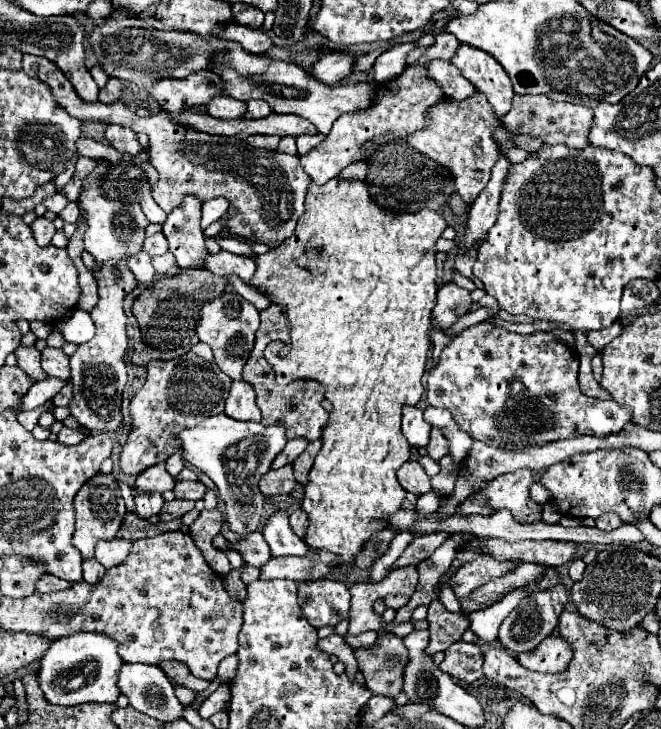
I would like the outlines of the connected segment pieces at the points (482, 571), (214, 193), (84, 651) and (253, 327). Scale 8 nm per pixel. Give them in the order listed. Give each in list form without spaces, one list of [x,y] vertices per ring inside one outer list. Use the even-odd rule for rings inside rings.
[[[476,554],[476,558],[468,562],[468,566],[462,566],[460,572],[450,576],[448,584],[458,598],[466,598],[472,590],[476,590],[476,586],[482,586],[484,582],[490,582],[492,578],[512,570],[514,570],[512,560],[496,562],[494,558],[484,558],[484,554],[480,556]]]
[[[26,54],[22,60],[22,70],[28,76],[44,82],[52,90],[56,104],[74,118],[86,122],[120,124],[136,132],[146,132],[150,136],[150,164],[158,170],[158,184],[152,188],[152,196],[166,214],[178,208],[184,196],[196,196],[200,202],[222,196],[234,206],[234,214],[222,222],[222,234],[232,234],[244,238],[246,242],[262,242],[272,248],[280,246],[288,236],[292,236],[298,218],[304,214],[304,196],[310,184],[310,178],[300,166],[298,156],[270,150],[252,150],[252,146],[238,138],[196,134],[196,130],[184,130],[182,126],[168,122],[164,114],[138,118],[122,102],[80,102],[68,78],[64,78],[64,74],[60,74],[60,70],[56,70],[56,66],[52,66],[46,58]]]
[[[88,632],[72,634],[68,638],[52,642],[50,648],[44,652],[38,670],[38,684],[48,704],[56,706],[78,706],[84,702],[114,704],[120,696],[120,690],[116,686],[116,670],[120,662],[122,658],[116,654],[116,642],[112,642],[112,638],[108,638],[106,634],[88,634]],[[78,674],[84,674],[86,682],[82,688],[70,690],[68,682]]]
[[[228,292],[228,294],[222,294],[202,306],[196,334],[198,334],[200,342],[206,342],[212,346],[214,362],[218,364],[218,368],[224,374],[228,374],[232,380],[240,380],[242,368],[244,368],[244,364],[252,352],[252,346],[254,346],[254,334],[256,334],[258,326],[260,326],[258,310],[242,296]]]

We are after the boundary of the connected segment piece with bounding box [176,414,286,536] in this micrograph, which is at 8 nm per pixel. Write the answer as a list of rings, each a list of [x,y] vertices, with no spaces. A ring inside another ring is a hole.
[[[226,414],[206,418],[200,426],[186,428],[176,438],[182,444],[182,458],[202,470],[218,490],[224,502],[224,522],[238,536],[248,536],[258,530],[264,514],[264,498],[258,490],[258,480],[270,470],[272,460],[284,448],[284,428],[254,422],[238,422]]]

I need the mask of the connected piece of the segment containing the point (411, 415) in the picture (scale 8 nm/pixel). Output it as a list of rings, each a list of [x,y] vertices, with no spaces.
[[[408,406],[404,408],[404,414],[402,414],[402,434],[406,436],[408,444],[412,448],[422,448],[428,444],[428,438],[430,438],[430,424],[424,422],[422,418],[422,410],[416,408],[416,406]]]

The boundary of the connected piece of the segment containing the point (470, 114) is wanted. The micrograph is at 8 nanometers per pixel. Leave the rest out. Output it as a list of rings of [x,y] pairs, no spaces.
[[[474,94],[472,98],[460,102],[444,98],[444,102],[436,104],[436,108],[428,112],[428,126],[416,132],[412,138],[406,138],[406,142],[428,158],[446,166],[454,174],[456,192],[468,206],[472,206],[476,196],[486,188],[490,172],[500,158],[500,148],[494,140],[494,130],[498,126],[500,122],[482,94]]]

